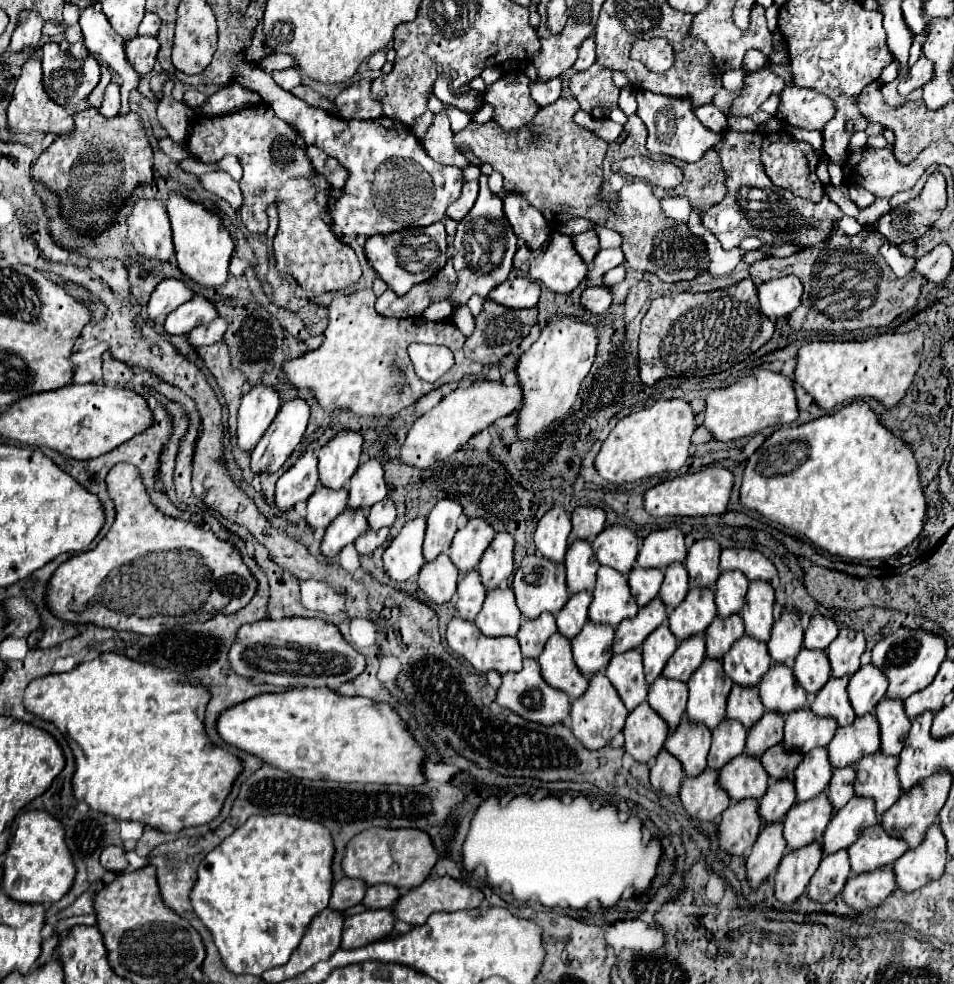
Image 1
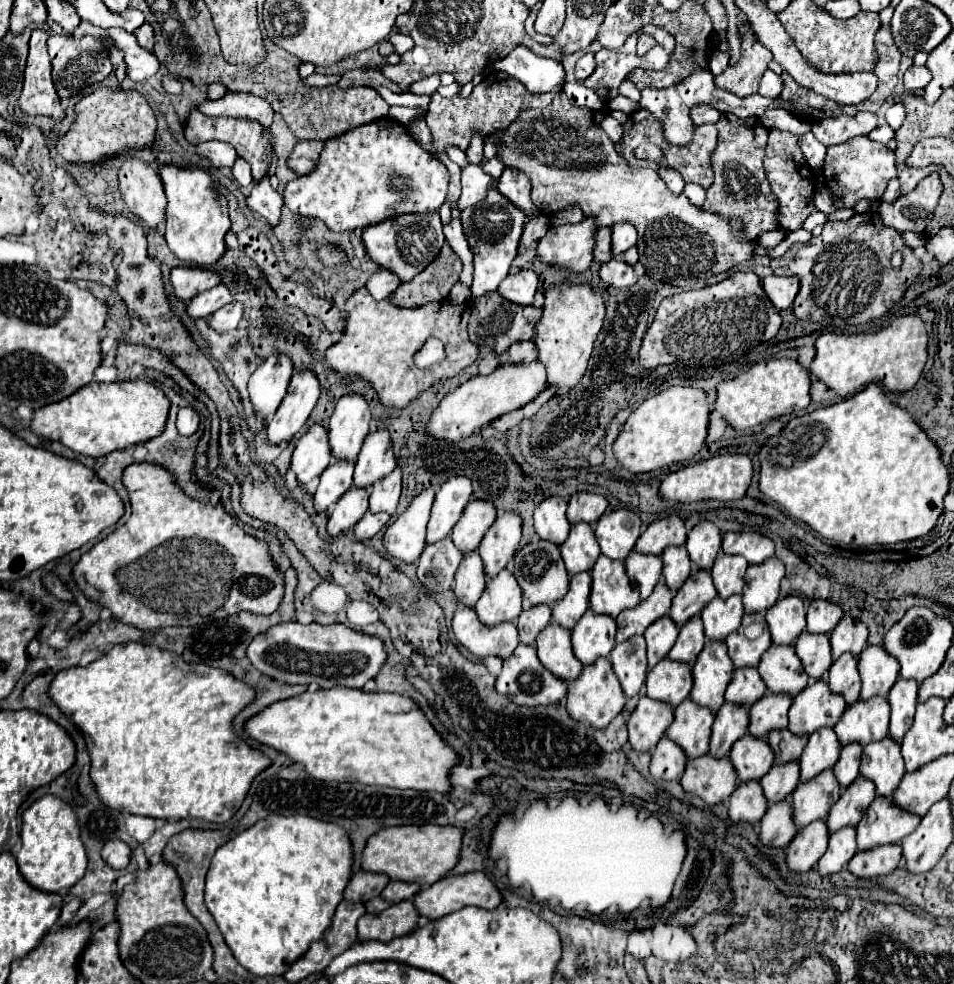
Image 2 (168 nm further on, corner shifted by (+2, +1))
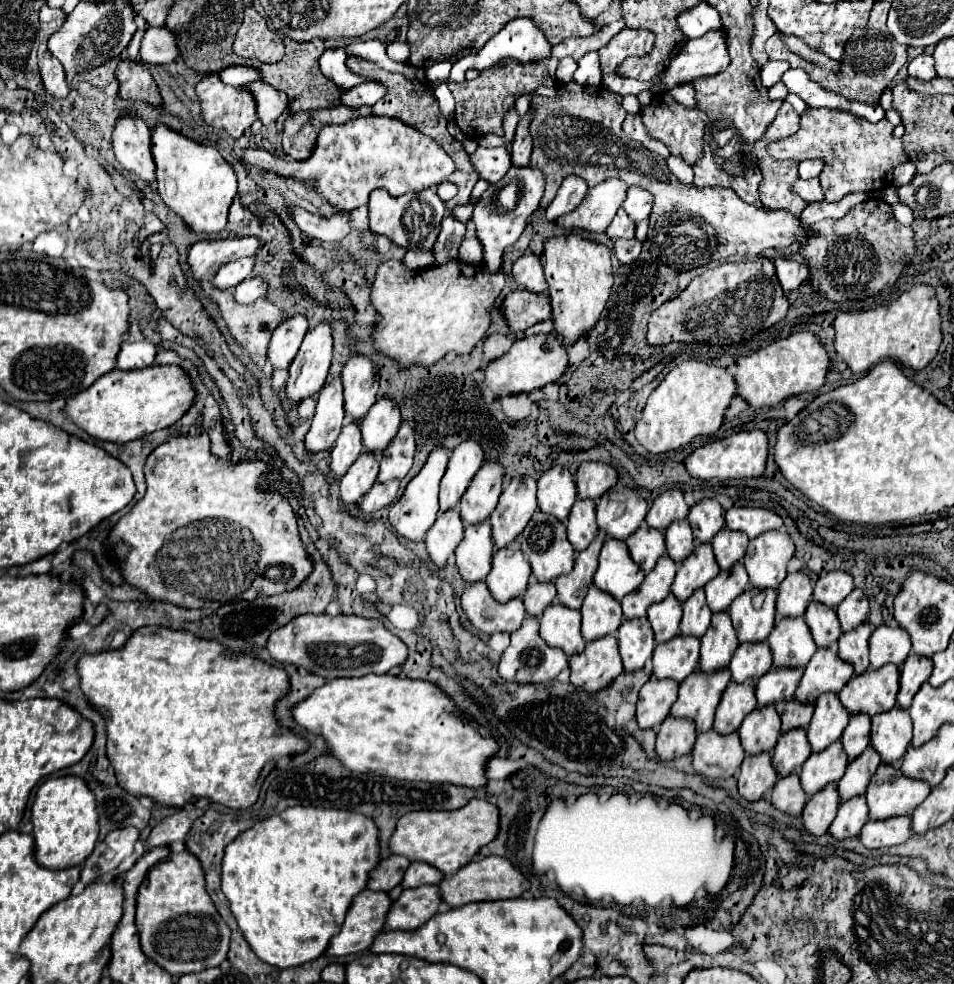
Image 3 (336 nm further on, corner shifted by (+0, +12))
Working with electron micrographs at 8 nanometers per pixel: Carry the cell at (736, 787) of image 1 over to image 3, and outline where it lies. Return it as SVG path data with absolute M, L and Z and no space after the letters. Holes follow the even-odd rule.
M769 706L767 710L755 708L751 714L747 714L747 718L737 730L745 754L753 756L761 752L771 752L781 736L779 728L781 720L779 714L775 712L775 706Z

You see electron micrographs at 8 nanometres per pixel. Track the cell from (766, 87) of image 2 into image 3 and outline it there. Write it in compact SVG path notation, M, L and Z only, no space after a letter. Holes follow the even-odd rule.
M767 60L761 68L761 82L765 88L771 88L775 82L781 80L781 76L789 70L789 64L785 60Z

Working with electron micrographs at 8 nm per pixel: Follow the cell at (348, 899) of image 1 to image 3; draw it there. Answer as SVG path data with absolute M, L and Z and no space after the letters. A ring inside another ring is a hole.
M389 856L385 860L381 860L369 874L369 882L367 888L369 890L381 890L381 892L389 892L391 888L395 888L401 878L403 878L403 870L407 870L411 862L407 862L407 858L399 858L399 856Z

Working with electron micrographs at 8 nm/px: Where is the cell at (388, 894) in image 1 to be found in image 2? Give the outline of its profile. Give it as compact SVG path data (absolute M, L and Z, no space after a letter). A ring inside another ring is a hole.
M391 881L385 887L385 891L381 893L381 897L387 901L393 901L393 903L399 903L405 899L413 899L419 893L419 889L421 889L421 885L413 885L413 883L405 883L405 881Z

